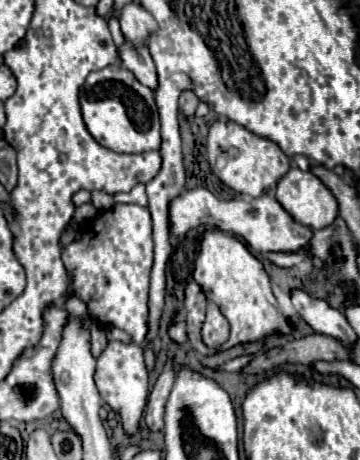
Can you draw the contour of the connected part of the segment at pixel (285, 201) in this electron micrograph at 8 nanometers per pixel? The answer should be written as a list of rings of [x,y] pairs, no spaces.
[[[292,168],[280,178],[276,200],[302,226],[310,230],[326,228],[338,216],[338,204],[332,192],[312,174]]]

